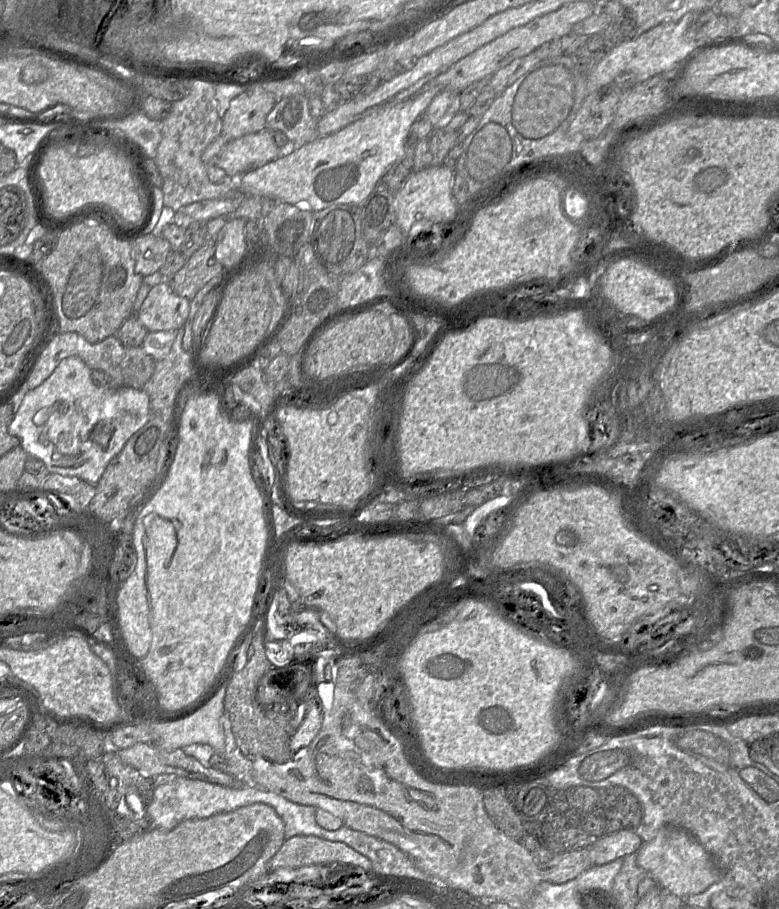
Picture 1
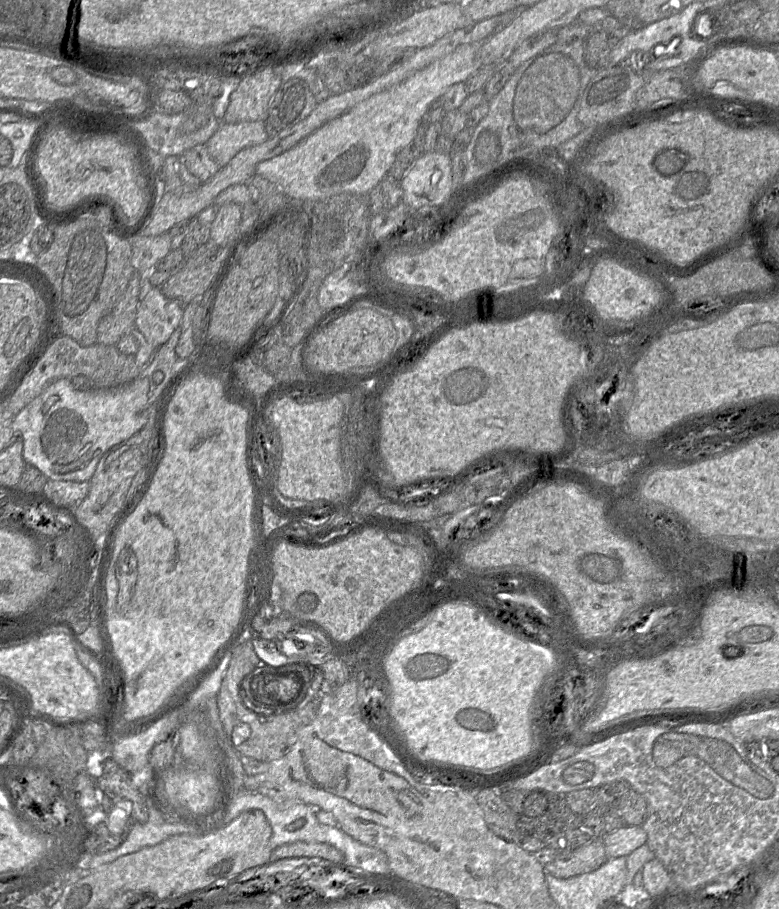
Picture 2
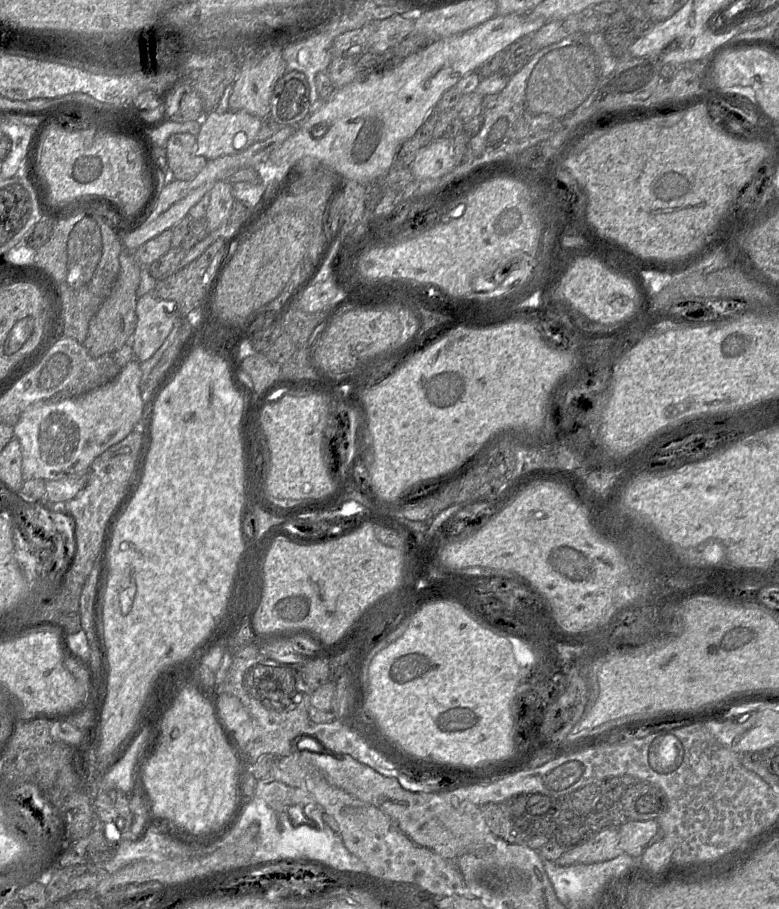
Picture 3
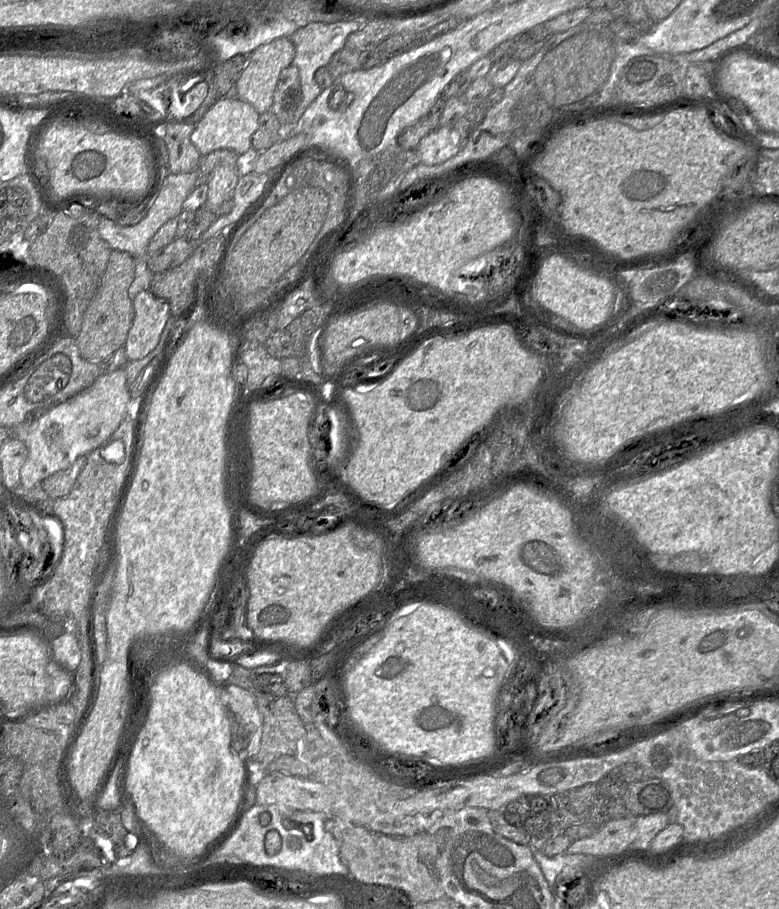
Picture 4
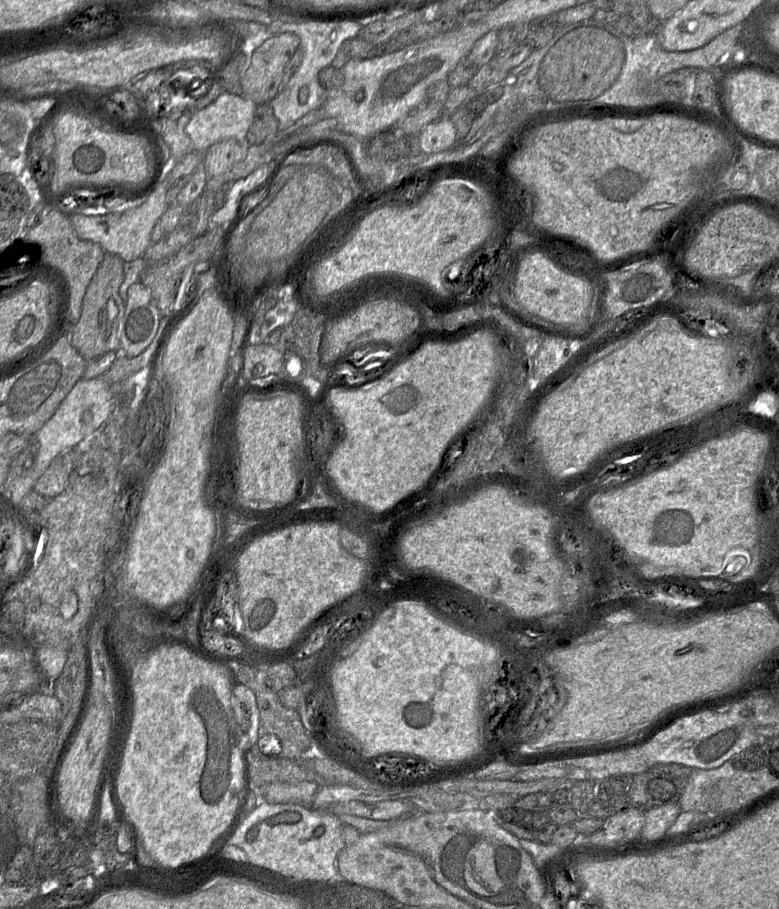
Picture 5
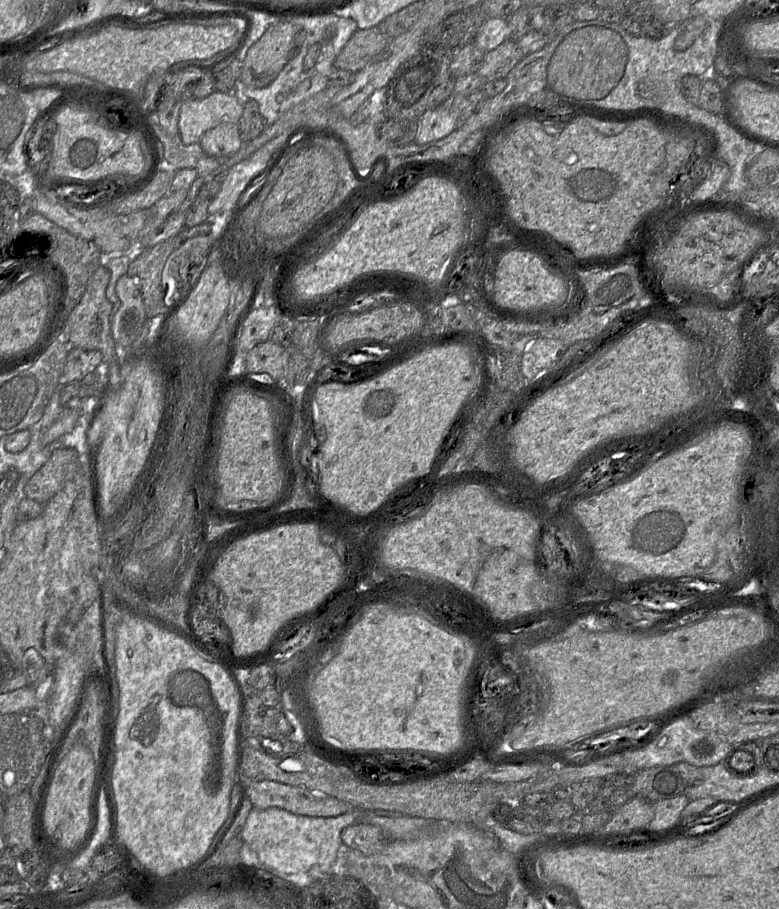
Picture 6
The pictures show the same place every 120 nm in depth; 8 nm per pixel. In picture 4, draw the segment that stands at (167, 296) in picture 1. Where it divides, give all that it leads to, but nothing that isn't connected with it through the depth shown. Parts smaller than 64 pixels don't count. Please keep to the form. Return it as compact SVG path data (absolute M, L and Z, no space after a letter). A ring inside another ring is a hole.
M143 290L132 301L134 319L125 342L125 351L129 361L137 361L147 356L158 344L160 335L171 317L170 304L166 299L156 297L150 290Z

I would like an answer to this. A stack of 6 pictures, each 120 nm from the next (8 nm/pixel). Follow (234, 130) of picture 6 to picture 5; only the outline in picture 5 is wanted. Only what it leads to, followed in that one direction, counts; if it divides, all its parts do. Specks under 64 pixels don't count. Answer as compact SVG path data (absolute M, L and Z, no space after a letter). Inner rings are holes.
M224 140L213 144L204 152L204 169L208 178L222 175L246 155L250 145L235 140Z

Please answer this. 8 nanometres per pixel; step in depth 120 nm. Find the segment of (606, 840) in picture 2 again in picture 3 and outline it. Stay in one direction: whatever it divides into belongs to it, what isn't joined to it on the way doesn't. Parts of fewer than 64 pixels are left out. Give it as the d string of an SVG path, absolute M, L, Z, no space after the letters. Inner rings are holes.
M656 819L646 821L627 820L619 826L620 847L634 859L640 859L653 836L659 833Z

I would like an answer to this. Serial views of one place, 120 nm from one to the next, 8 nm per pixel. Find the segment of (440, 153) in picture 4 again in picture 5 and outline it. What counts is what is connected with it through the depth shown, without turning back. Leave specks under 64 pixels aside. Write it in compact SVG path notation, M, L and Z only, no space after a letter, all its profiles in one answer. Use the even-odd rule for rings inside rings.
M441 116L423 127L418 138L421 152L433 154L451 148L457 141L457 131L450 116Z

